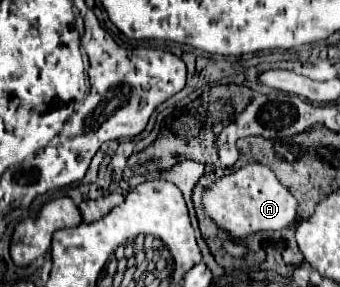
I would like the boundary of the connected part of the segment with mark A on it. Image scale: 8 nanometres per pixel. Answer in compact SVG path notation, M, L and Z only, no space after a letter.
M249 163L229 175L223 175L205 189L203 211L227 235L227 239L241 243L259 231L281 231L291 227L297 221L297 199L279 183L269 167Z

